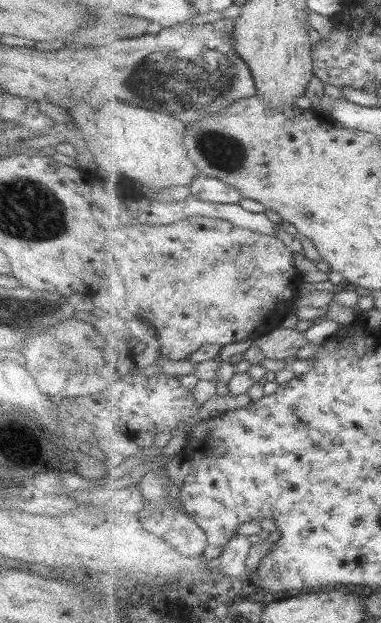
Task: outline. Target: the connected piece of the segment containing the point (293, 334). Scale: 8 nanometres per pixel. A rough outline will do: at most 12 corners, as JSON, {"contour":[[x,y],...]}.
{"contour":[[279,327],[253,342],[260,356],[285,360],[307,346],[300,329]]}

